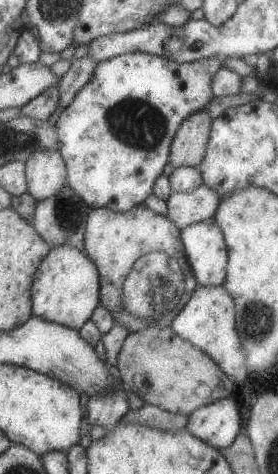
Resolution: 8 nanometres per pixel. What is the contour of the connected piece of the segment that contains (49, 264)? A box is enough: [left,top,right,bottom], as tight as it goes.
[31,245,100,331]

